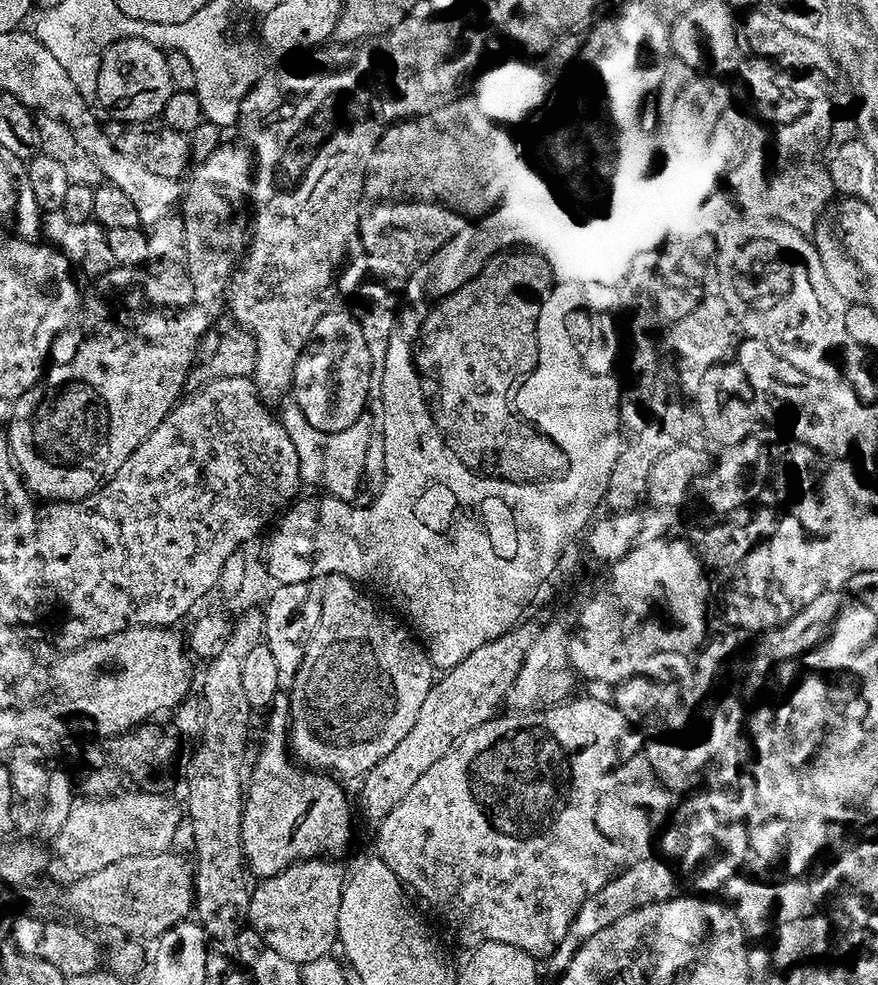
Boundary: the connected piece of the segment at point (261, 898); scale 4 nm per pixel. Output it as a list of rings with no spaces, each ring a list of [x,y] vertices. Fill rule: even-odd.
[[[295,870],[277,880],[267,881],[260,893],[251,897],[247,927],[270,950],[291,960],[307,962],[325,955],[334,944],[334,905],[338,900],[338,884],[324,872]]]

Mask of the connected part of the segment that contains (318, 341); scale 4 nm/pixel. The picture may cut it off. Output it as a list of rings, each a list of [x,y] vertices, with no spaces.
[[[355,315],[328,316],[322,322],[318,322],[318,326],[306,342],[306,350],[300,359],[296,379],[296,404],[305,414],[307,422],[323,433],[339,434],[355,426],[358,418],[362,418],[369,411],[368,400],[372,399],[370,348],[366,346],[366,333],[362,330],[362,325],[356,321]]]

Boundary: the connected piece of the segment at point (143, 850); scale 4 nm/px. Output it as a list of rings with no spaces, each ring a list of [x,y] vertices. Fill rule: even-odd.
[[[120,790],[115,795],[80,798],[73,803],[66,822],[62,822],[62,830],[54,838],[54,856],[55,859],[56,856],[60,859],[60,864],[66,871],[76,876],[85,876],[94,870],[102,870],[102,866],[110,866],[110,862],[119,862],[122,858],[169,851],[173,847],[172,840],[177,839],[176,830],[181,819],[181,805],[176,805],[170,797],[163,796],[160,792]]]

